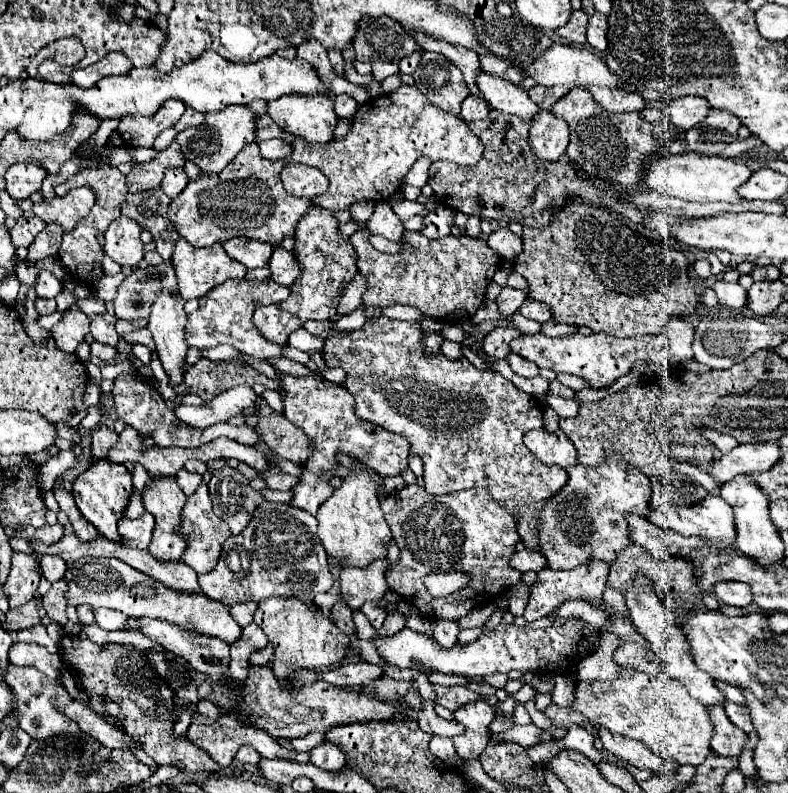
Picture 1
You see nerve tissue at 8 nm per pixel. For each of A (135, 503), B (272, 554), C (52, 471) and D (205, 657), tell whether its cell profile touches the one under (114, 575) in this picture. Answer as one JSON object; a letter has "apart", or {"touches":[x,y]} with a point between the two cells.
{"A":"apart","B":{"touches":[215,600]},"C":"apart","D":{"touches":[185,628]}}

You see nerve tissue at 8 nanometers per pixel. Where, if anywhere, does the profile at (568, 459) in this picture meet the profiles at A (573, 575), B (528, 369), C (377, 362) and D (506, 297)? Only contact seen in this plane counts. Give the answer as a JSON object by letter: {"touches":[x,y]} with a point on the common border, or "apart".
{"A":"apart","B":"apart","C":{"touches":[535,455]},"D":"apart"}

